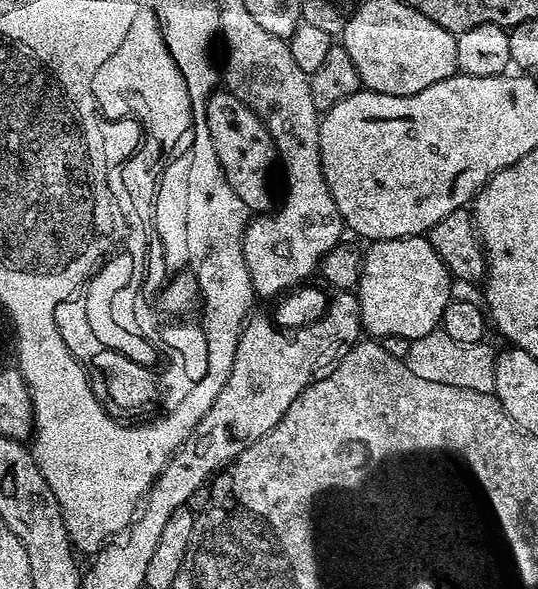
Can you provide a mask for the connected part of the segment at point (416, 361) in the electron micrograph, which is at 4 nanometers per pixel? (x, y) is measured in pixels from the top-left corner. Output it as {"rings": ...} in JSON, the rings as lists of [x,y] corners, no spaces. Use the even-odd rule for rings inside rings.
{"rings":[[[437,328],[431,334],[411,339],[408,343],[407,363],[410,372],[422,380],[434,380],[434,384],[450,384],[454,388],[470,388],[470,392],[495,394],[494,368],[496,367],[495,349],[488,347],[487,341],[478,344],[462,344],[446,336],[443,329]]]}

